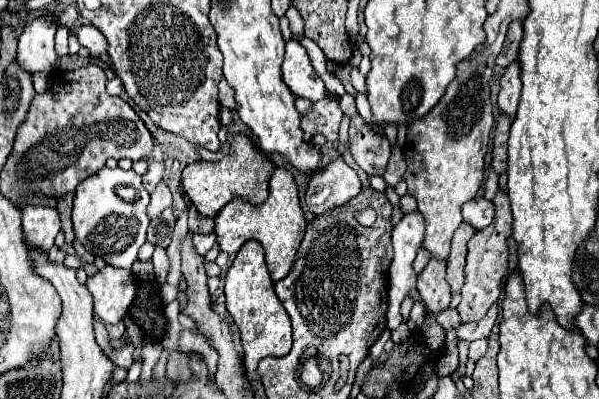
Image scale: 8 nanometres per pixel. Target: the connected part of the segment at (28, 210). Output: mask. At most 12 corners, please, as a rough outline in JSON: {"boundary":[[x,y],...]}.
{"boundary":[[25,206],[21,222],[25,242],[49,252],[61,230],[51,206]]}

